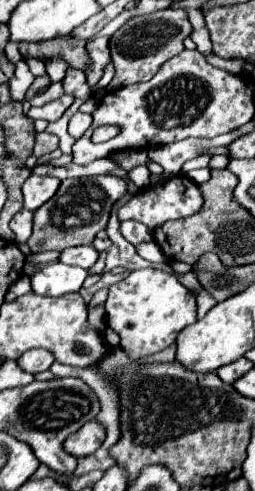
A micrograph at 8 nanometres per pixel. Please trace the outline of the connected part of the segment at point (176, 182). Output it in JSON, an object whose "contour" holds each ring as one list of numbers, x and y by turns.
{"contour":[[177,174,177,176,169,176,165,180,161,180,155,186,143,188,139,190,135,196,131,196,117,212,119,220,137,220,143,222,145,226,161,226,169,220,181,220,187,216,193,216,195,212,199,212,199,208,203,206,203,196,199,192,199,186,187,178,185,174]]}

